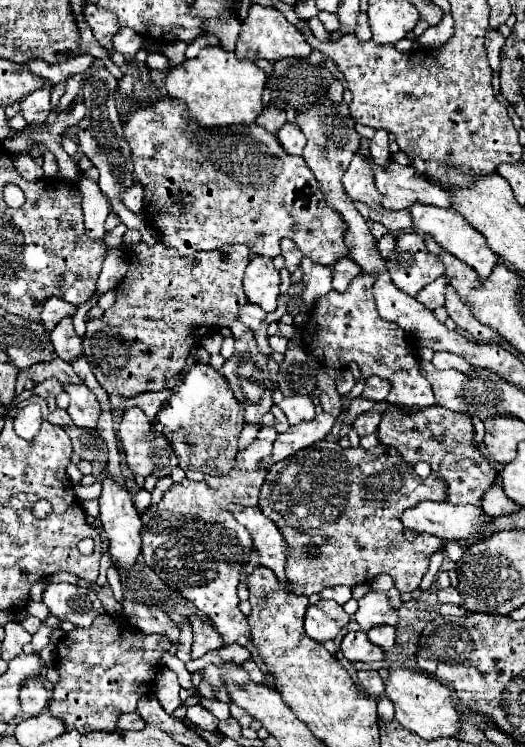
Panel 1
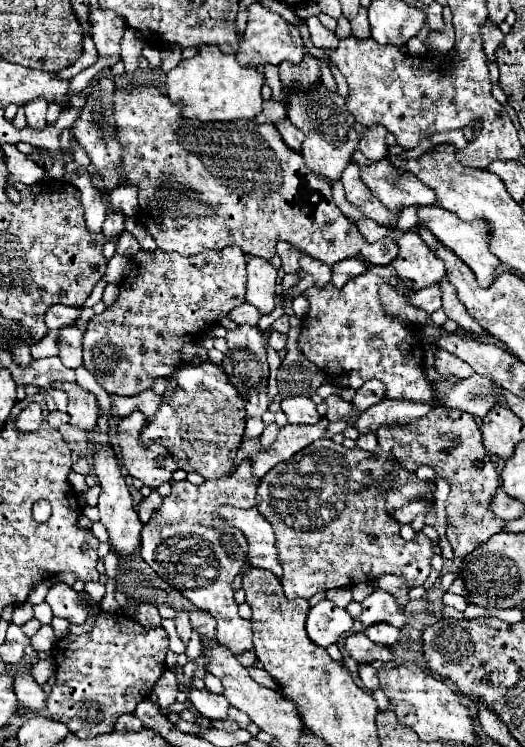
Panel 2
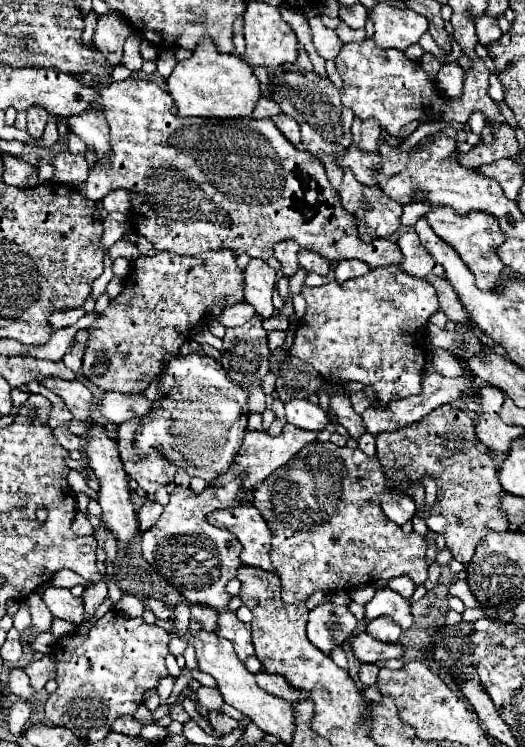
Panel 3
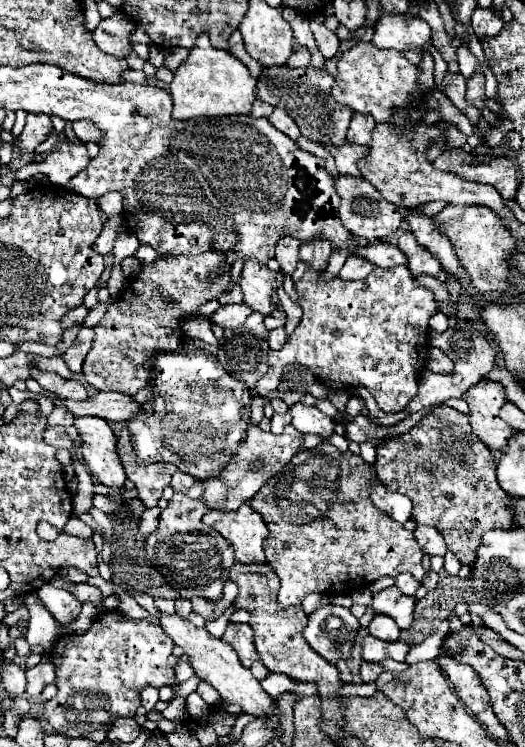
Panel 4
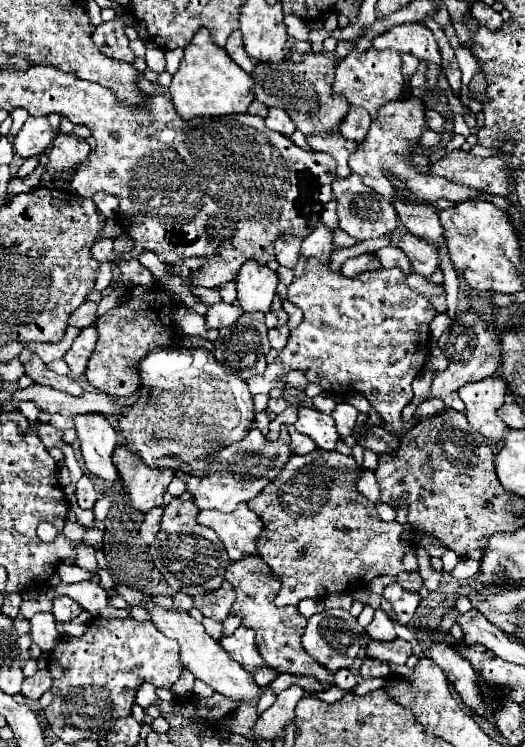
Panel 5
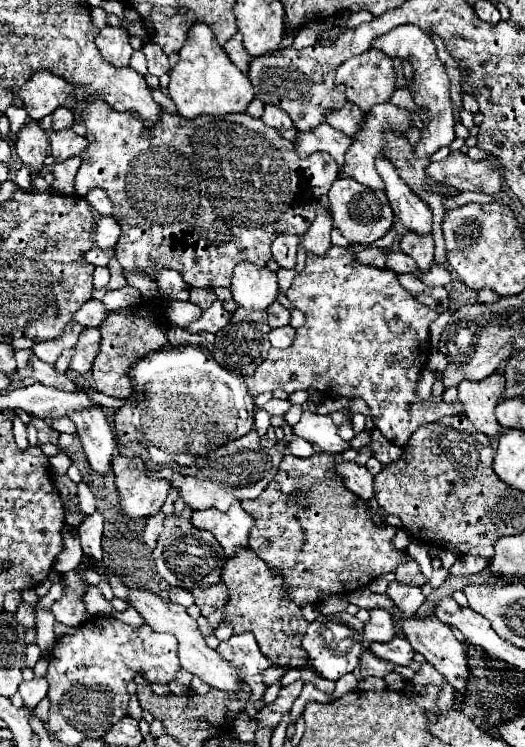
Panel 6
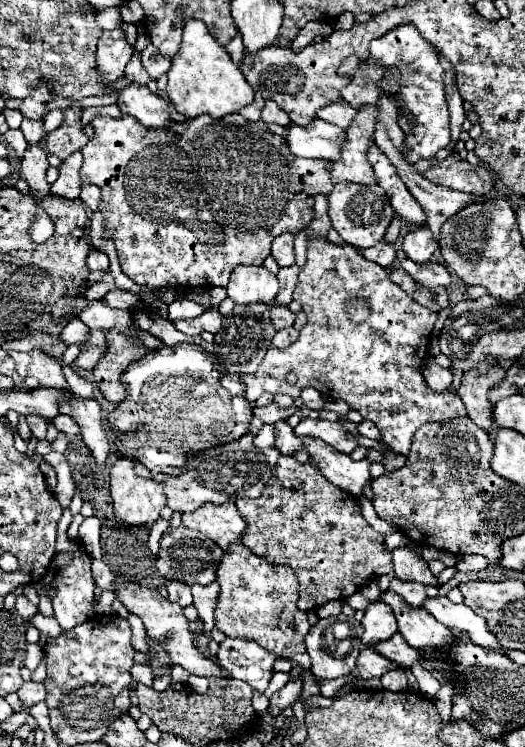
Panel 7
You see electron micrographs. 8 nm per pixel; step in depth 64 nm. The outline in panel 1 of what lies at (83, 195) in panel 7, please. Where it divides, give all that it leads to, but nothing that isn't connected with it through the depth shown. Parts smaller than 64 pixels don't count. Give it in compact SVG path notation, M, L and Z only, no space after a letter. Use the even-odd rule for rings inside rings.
M134 184L130 190L126 190L122 196L124 204L136 214L142 210L142 204L144 204L144 186L142 184Z

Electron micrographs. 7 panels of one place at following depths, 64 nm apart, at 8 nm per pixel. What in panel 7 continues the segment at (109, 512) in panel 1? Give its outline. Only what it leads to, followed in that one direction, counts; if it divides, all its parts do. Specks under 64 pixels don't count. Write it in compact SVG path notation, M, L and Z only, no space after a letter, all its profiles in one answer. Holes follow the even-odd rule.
M68 398L64 404L60 404L60 410L80 426L84 444L90 448L96 464L102 468L112 454L112 444L106 438L100 404L96 400L86 400L86 398L78 400Z

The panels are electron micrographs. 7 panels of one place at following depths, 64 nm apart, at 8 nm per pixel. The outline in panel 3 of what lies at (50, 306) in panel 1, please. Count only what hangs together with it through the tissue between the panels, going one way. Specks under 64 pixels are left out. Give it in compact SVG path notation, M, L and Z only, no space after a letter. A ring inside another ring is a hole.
M70 308L70 310L64 310L64 312L52 312L52 316L50 316L50 324L52 324L54 330L58 330L58 328L66 328L66 326L76 324L84 314L86 314L84 308Z

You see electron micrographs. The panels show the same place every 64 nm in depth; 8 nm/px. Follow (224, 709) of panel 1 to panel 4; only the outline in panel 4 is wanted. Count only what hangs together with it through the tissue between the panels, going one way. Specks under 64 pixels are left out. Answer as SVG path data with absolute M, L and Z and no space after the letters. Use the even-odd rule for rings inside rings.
M200 682L200 684L198 684L198 694L200 694L200 696L204 698L204 702L210 704L210 706L214 706L214 704L220 702L220 694L218 694L210 684L206 684L206 682Z

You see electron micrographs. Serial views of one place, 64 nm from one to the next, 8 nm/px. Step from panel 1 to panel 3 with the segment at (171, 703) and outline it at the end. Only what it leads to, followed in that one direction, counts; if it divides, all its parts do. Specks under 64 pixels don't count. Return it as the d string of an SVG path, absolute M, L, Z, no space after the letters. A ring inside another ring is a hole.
M164 678L164 680L160 680L160 684L158 684L158 688L156 688L156 690L158 690L158 696L160 696L162 704L166 704L166 702L168 702L168 698L172 696L174 684L176 684L176 680L174 680L174 678Z

